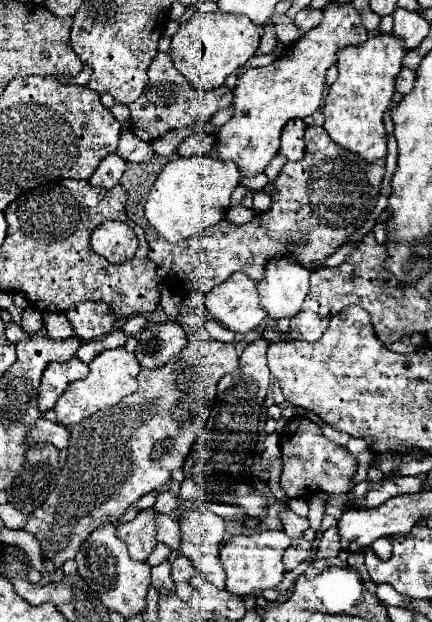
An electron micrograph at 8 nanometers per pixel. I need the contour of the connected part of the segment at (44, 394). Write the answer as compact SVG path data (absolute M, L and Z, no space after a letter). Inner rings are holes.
M72 358L68 362L52 362L42 376L40 390L38 390L38 410L46 412L56 406L56 400L64 394L66 386L78 378L88 376L88 364Z

